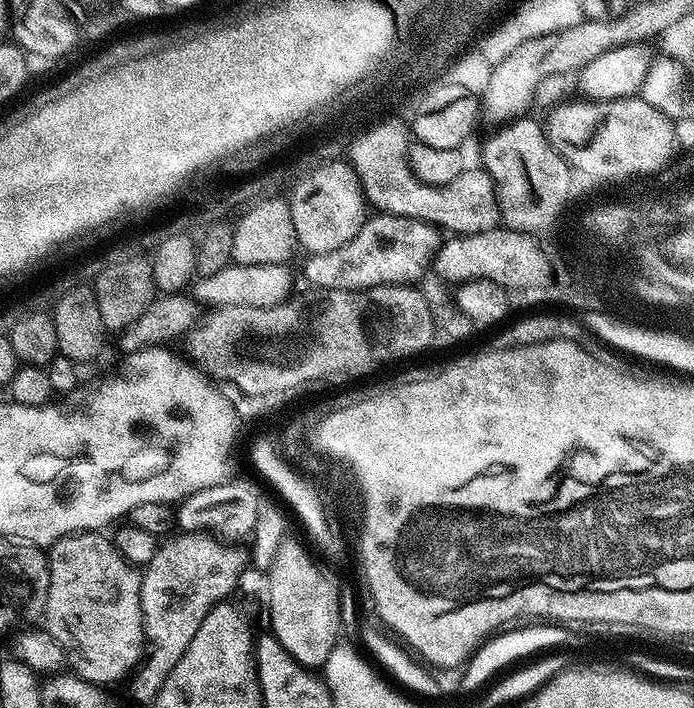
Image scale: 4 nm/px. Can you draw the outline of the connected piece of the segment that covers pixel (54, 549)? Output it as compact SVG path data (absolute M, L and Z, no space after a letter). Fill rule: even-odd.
M96 530L74 532L71 536L62 537L50 545L46 555L50 570L46 631L64 647L71 661L71 671L81 680L97 686L110 684L124 675L127 677L139 665L146 648L140 609L141 573L124 561L109 537L107 540Z

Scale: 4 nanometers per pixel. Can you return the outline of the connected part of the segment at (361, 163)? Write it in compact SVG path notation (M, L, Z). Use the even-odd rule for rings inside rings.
M403 121L386 123L383 127L371 131L365 127L361 131L362 139L353 144L355 153L351 156L354 170L360 186L364 189L364 198L372 204L377 213L389 216L405 216L410 220L421 220L435 225L437 229L445 228L448 234L467 234L485 232L497 227L500 220L500 204L496 200L496 187L490 174L483 167L454 178L454 182L439 188L425 184L416 175L410 159L410 128Z

